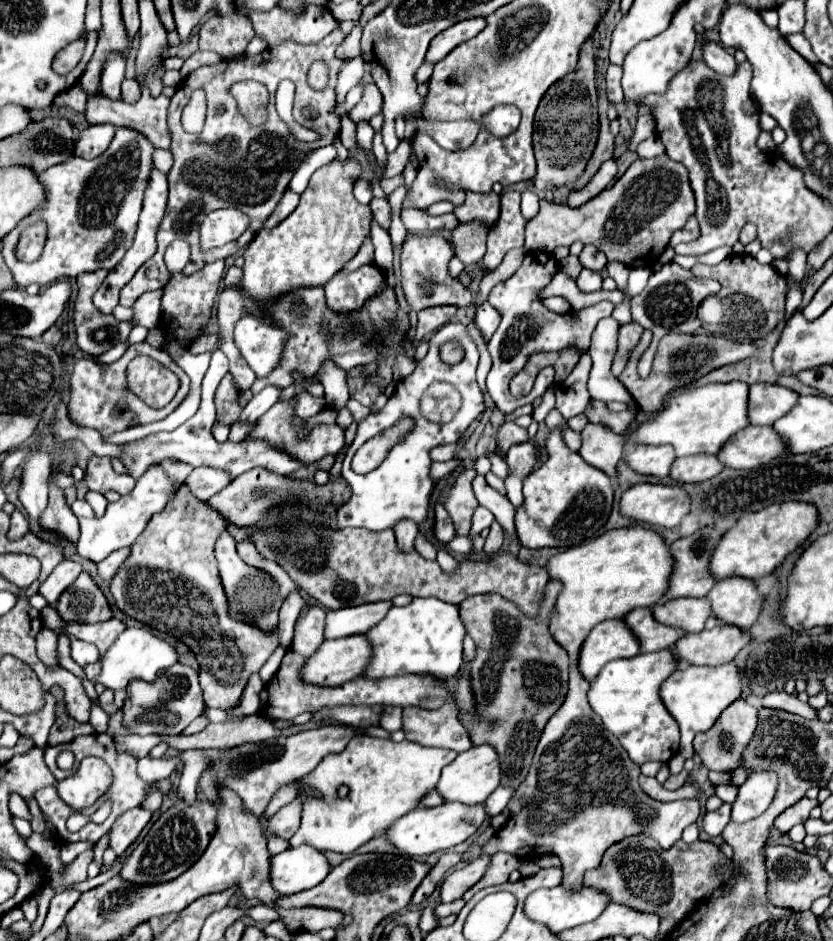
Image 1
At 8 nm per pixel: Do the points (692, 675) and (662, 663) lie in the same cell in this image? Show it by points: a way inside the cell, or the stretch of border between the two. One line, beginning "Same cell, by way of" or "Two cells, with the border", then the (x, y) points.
Two cells, with the border (680, 753), (680, 728), (675, 718), (665, 708), (659, 696), (659, 690), (660, 685), (681, 666)

